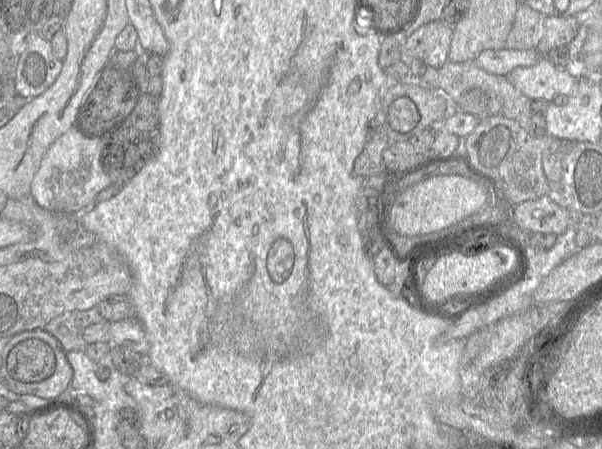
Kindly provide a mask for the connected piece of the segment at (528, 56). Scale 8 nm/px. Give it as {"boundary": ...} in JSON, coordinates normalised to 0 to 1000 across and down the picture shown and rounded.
{"boundary":[[[837,105],[806,111],[787,138],[814,165],[841,169],[860,149],[889,145],[900,127],[892,109],[852,111]]]}

